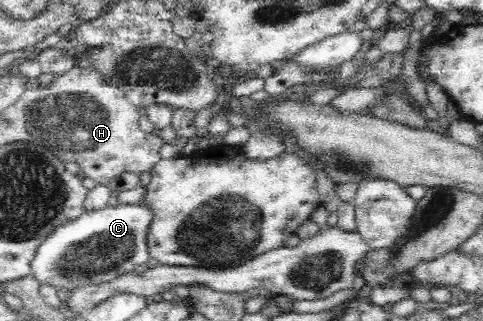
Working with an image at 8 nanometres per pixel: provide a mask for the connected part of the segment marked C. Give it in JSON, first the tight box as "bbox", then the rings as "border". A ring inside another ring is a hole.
{"bbox":[32,200,155,292],"border":[[[143,200],[132,205],[122,202],[117,206],[108,204],[105,208],[93,212],[83,212],[79,218],[55,228],[55,232],[49,236],[49,239],[40,245],[32,261],[32,275],[39,280],[40,284],[49,284],[56,289],[62,287],[71,292],[81,286],[109,282],[121,274],[135,272],[150,259],[147,234],[151,228],[153,216],[155,216],[153,209],[147,203],[143,203]]]}

